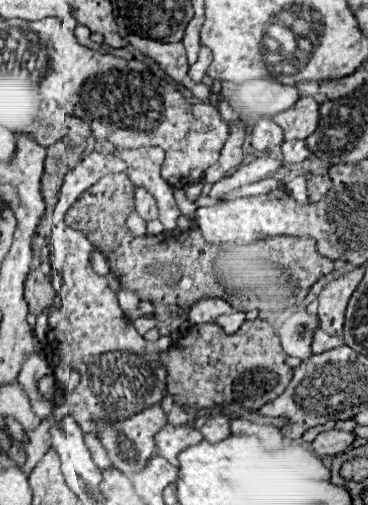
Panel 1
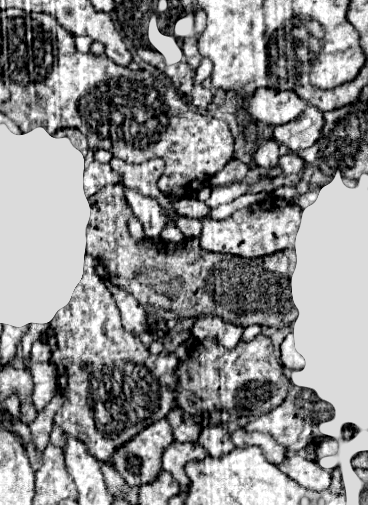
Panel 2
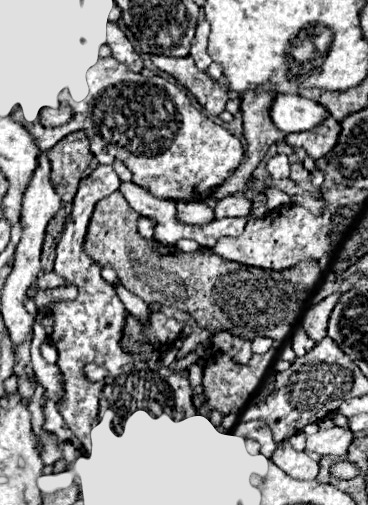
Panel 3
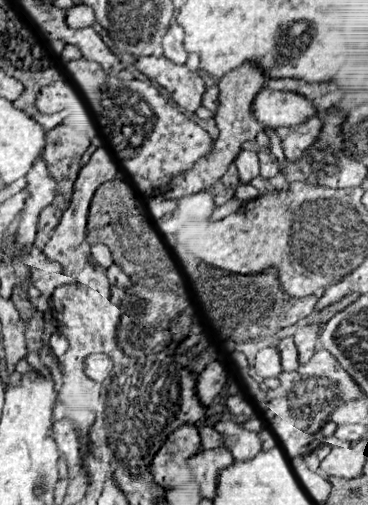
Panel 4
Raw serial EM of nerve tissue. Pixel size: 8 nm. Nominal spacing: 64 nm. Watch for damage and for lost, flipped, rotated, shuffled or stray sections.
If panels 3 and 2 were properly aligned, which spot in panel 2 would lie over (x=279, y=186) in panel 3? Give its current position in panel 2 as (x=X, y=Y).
(x=266, y=177)

